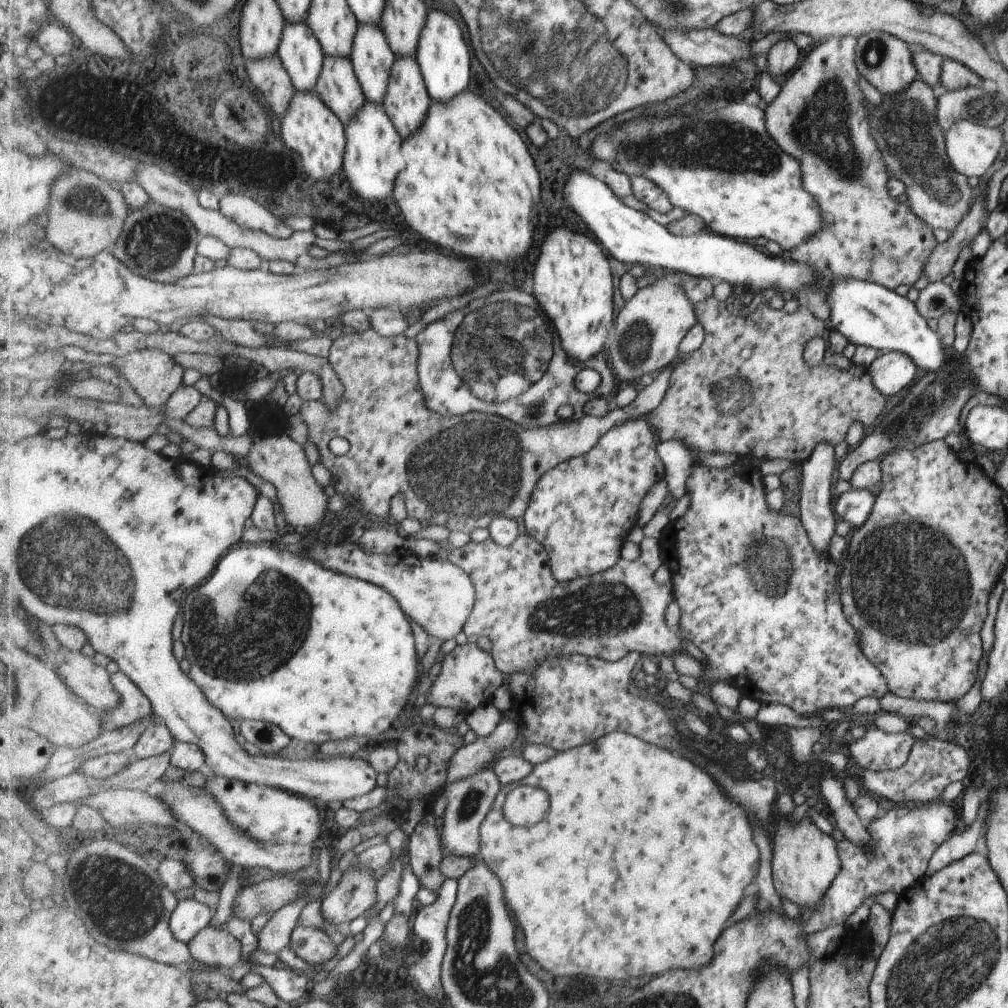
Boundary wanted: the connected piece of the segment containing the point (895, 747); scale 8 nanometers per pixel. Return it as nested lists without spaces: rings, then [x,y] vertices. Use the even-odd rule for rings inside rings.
[[[873,724],[865,727],[864,735],[848,742],[850,760],[863,770],[885,771],[905,764],[913,738],[909,731],[881,732]]]

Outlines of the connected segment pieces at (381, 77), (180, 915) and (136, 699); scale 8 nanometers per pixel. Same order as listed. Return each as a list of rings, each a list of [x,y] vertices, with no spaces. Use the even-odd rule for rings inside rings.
[[[360,24],[351,61],[369,102],[384,106],[396,60],[384,30],[375,24]]]
[[[187,898],[180,900],[170,923],[173,935],[189,945],[201,930],[209,927],[211,916],[213,912],[206,904]]]
[[[119,670],[112,674],[111,682],[121,698],[121,704],[119,708],[99,712],[105,730],[125,728],[153,717],[154,709],[148,696],[127,674]]]

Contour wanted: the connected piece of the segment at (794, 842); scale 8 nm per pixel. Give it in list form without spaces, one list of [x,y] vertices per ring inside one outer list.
[[[788,817],[778,820],[773,832],[773,850],[771,858],[771,880],[773,888],[779,898],[785,898],[791,903],[803,908],[817,908],[821,906],[825,892],[831,880],[839,872],[839,856],[835,854],[835,842],[830,836],[823,834],[806,817],[797,824],[788,821]]]

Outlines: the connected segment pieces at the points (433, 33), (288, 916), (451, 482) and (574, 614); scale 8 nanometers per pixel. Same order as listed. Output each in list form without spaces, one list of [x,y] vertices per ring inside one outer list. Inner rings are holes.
[[[443,10],[429,12],[429,22],[421,37],[416,60],[428,84],[429,94],[435,102],[441,102],[441,104],[453,102],[453,98],[459,98],[461,94],[465,94],[465,90],[468,90],[467,86],[471,80],[471,54],[463,38],[461,26],[451,14]]]
[[[299,896],[295,902],[272,914],[256,934],[260,950],[278,954],[290,947],[293,930],[298,926],[301,910],[311,902],[311,896]]]
[[[369,328],[365,332],[351,332],[351,334],[342,334],[339,338],[332,342],[332,348],[328,360],[331,362],[331,366],[339,380],[343,382],[345,386],[345,394],[343,394],[343,400],[335,410],[329,410],[325,406],[323,399],[317,401],[305,401],[300,408],[300,418],[306,423],[308,427],[308,440],[317,444],[317,448],[320,451],[318,460],[330,471],[333,476],[332,485],[336,493],[344,496],[349,506],[357,506],[363,516],[367,514],[373,514],[373,516],[393,516],[397,520],[397,525],[401,523],[403,518],[412,517],[418,519],[422,525],[439,524],[451,528],[452,531],[467,531],[469,535],[473,535],[475,530],[481,530],[482,527],[488,528],[493,525],[495,518],[501,518],[501,516],[507,516],[507,518],[524,519],[525,514],[528,512],[529,504],[532,502],[532,495],[537,487],[537,482],[549,473],[549,470],[553,470],[559,464],[585,456],[595,448],[595,446],[601,441],[601,438],[605,437],[605,434],[609,433],[615,426],[624,424],[633,418],[640,418],[645,415],[650,415],[655,411],[665,399],[668,387],[669,376],[671,375],[671,364],[668,369],[663,369],[657,378],[647,387],[640,388],[637,398],[628,406],[618,408],[609,412],[604,418],[599,416],[586,415],[583,418],[574,419],[570,418],[565,421],[555,422],[555,424],[547,424],[547,428],[524,428],[511,420],[499,417],[498,415],[491,415],[486,413],[468,413],[462,416],[448,416],[445,414],[438,414],[436,411],[431,411],[428,406],[428,400],[425,399],[424,391],[420,386],[420,343],[417,340],[405,338],[403,334],[401,336],[393,336],[393,338],[385,337],[381,335],[375,328]],[[335,437],[342,437],[346,439],[350,444],[349,451],[343,456],[335,456],[331,450],[329,450],[329,442]]]
[[[528,533],[521,534],[509,548],[499,546],[489,538],[479,544],[469,542],[463,548],[452,549],[448,559],[463,568],[476,586],[476,606],[465,624],[464,633],[467,636],[487,637],[492,642],[490,652],[497,668],[506,677],[521,672],[533,674],[545,658],[560,653],[582,653],[608,662],[621,661],[633,652],[639,652],[643,657],[658,658],[661,655],[663,658],[671,658],[673,654],[680,653],[682,647],[675,629],[670,628],[666,622],[666,612],[673,601],[671,581],[657,584],[655,580],[654,571],[665,564],[661,539],[645,537],[639,548],[639,560],[622,559],[605,572],[570,582],[557,580],[547,550]]]

